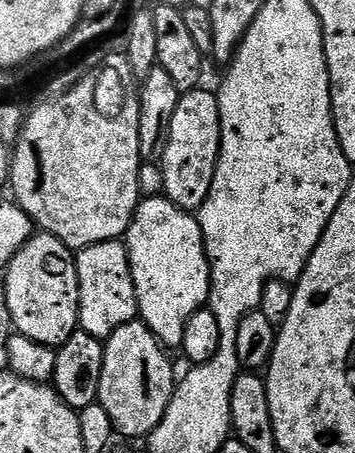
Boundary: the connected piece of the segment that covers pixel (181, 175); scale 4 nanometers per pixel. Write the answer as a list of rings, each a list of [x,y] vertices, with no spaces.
[[[207,87],[182,94],[169,130],[169,147],[165,147],[161,162],[165,179],[163,193],[174,205],[188,211],[198,211],[205,199],[209,199],[209,187],[213,187],[220,147],[221,111],[218,96],[212,90],[210,93]]]

